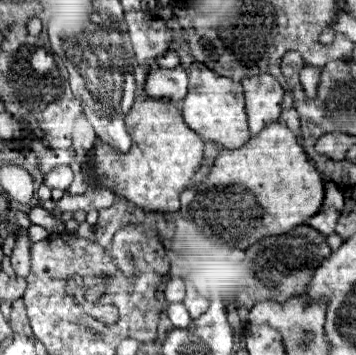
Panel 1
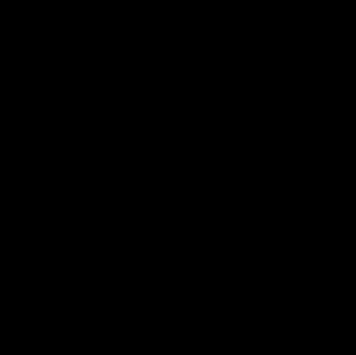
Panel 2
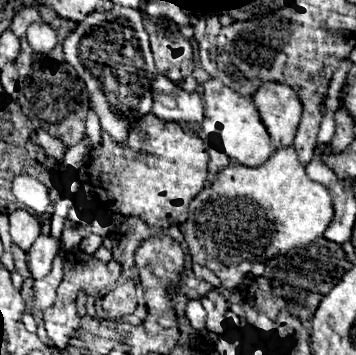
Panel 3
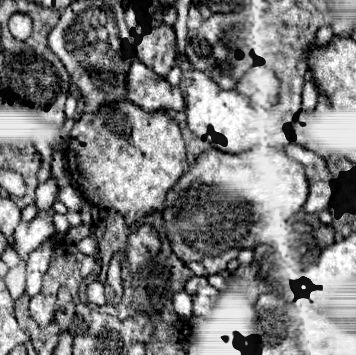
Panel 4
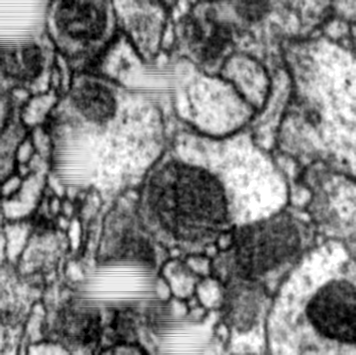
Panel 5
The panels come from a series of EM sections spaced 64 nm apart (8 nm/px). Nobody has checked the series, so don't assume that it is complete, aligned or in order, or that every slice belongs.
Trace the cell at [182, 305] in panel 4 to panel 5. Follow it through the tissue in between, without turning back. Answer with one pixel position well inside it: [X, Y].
[162, 289]

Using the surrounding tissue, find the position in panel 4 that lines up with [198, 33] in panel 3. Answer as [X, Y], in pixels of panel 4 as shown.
[180, 23]

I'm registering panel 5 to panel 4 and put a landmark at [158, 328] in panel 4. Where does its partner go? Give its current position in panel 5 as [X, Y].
[133, 309]

